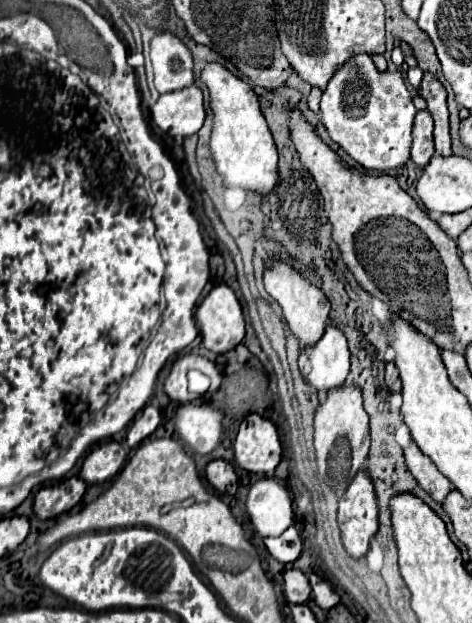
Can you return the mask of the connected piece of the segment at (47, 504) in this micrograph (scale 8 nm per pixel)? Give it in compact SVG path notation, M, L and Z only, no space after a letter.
M68 478L50 486L44 486L34 496L34 514L40 520L52 520L72 510L84 496L86 484L80 478Z

